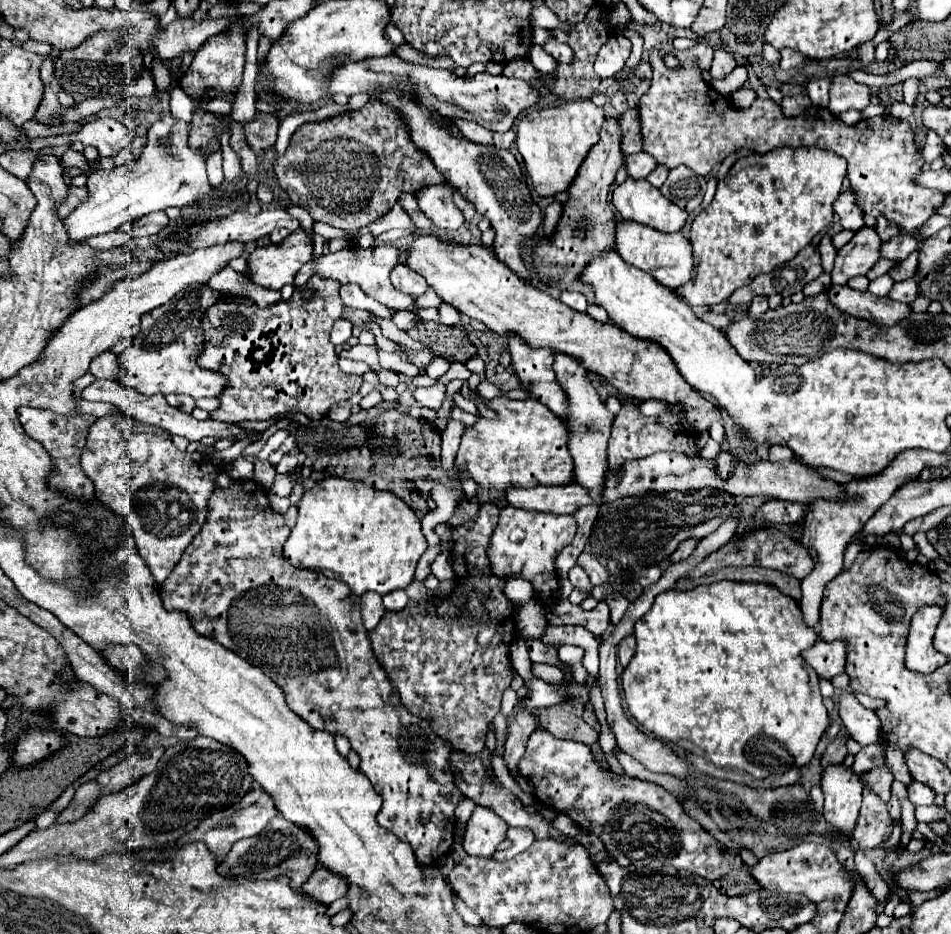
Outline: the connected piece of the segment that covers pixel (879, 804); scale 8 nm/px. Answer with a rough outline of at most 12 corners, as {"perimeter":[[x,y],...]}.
{"perimeter":[[864,785],[862,809],[850,835],[860,849],[880,847],[894,821],[886,803]]}

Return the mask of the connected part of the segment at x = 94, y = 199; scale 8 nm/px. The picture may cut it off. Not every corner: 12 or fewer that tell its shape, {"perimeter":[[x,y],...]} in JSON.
{"perimeter":[[162,117],[132,165],[88,175],[76,243],[212,195],[188,123]]}

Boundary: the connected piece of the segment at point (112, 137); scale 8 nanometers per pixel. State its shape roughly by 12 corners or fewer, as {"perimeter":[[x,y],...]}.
{"perimeter":[[96,119],[77,133],[31,139],[27,149],[94,145],[114,159],[132,135],[120,121]]}

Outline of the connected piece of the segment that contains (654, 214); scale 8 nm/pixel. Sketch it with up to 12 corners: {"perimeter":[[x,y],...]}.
{"perimeter":[[626,179],[612,201],[624,219],[676,233],[686,211],[646,181]]}

